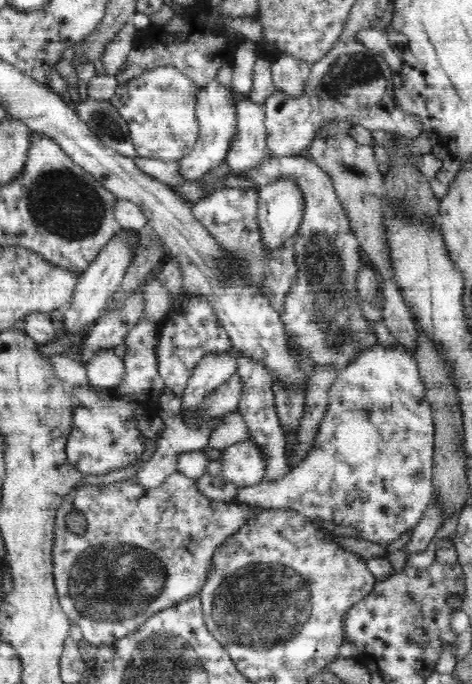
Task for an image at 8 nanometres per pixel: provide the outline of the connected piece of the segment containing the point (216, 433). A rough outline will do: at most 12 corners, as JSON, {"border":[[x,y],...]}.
{"border":[[240,411],[218,420],[210,448],[223,450],[250,441]]}

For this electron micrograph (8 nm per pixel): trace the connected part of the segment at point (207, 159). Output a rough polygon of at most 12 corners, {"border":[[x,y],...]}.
{"border":[[216,78],[200,88],[199,137],[180,158],[184,180],[205,178],[236,138],[236,95]]}

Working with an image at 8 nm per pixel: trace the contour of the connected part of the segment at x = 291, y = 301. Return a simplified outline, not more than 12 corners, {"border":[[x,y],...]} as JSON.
{"border":[[313,160],[246,170],[289,178],[305,212],[279,317],[311,363],[340,371],[379,340],[354,278],[361,246]]}

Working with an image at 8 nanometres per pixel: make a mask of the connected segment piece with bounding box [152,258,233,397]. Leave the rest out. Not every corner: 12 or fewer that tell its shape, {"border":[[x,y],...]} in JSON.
{"border":[[168,258],[152,278],[172,298],[158,322],[160,378],[182,397],[200,359],[232,352],[212,303]]}

